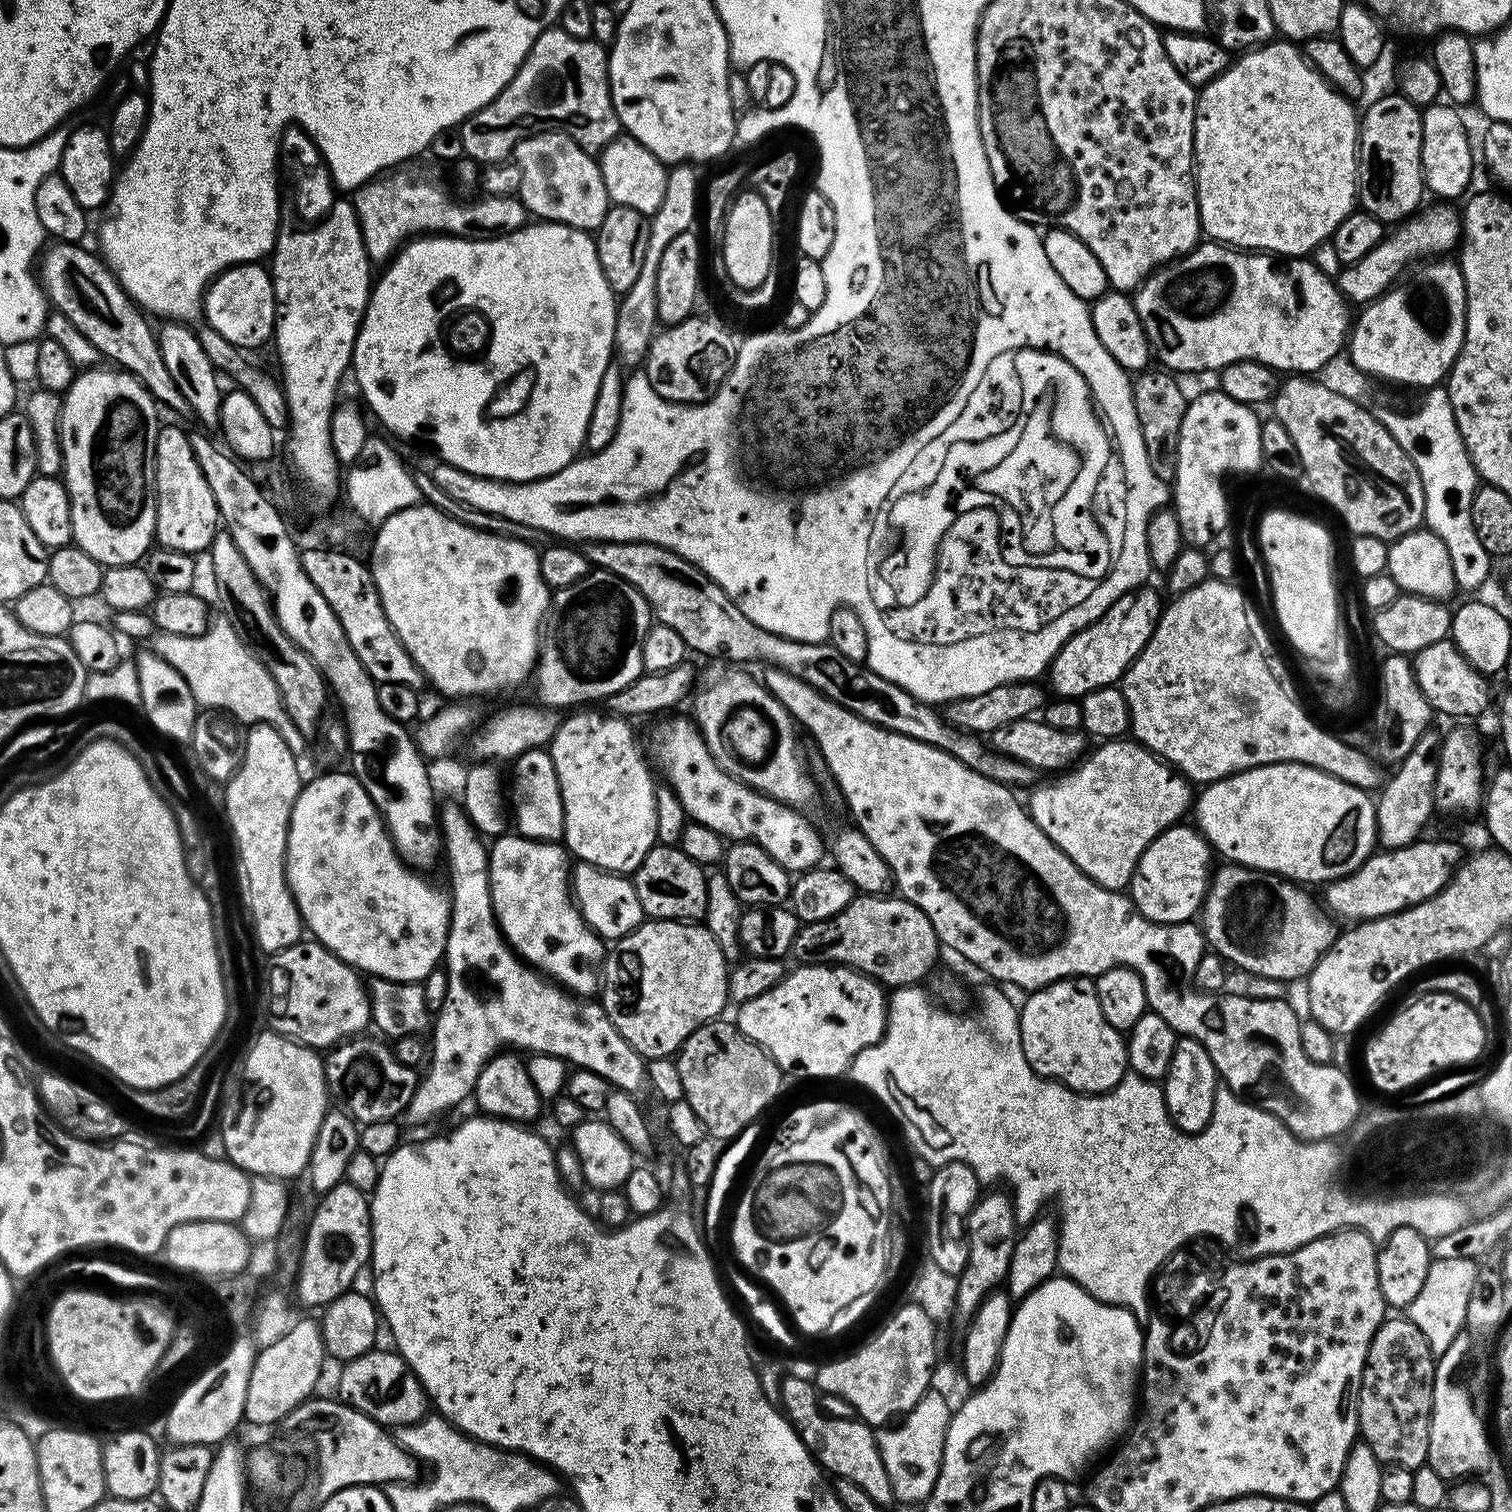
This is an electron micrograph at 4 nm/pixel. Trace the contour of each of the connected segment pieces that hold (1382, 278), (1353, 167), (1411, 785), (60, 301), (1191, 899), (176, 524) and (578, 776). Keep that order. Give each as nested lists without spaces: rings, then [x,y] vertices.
[[[1436,202],[1433,208],[1426,208],[1419,214],[1409,216],[1399,227],[1392,230],[1397,232],[1389,231],[1380,244],[1374,246],[1370,254],[1366,254],[1366,258],[1362,258],[1357,264],[1341,267],[1338,273],[1341,297],[1348,299],[1349,296],[1350,299],[1357,300],[1357,305],[1363,306],[1395,285],[1400,276],[1399,272],[1407,264],[1412,264],[1415,260],[1420,262],[1425,258],[1436,258],[1441,254],[1448,254],[1452,247],[1453,249],[1457,247],[1462,236],[1461,213],[1457,209],[1455,212],[1452,206],[1444,202]]]
[[[1283,38],[1277,39],[1275,42],[1269,42],[1261,47],[1253,48],[1245,51],[1239,57],[1240,60],[1233,63],[1221,76],[1215,76],[1209,84],[1203,85],[1199,89],[1196,97],[1196,117],[1194,118],[1195,130],[1192,131],[1192,146],[1194,149],[1194,183],[1196,185],[1196,200],[1200,204],[1200,226],[1203,235],[1209,241],[1219,242],[1225,246],[1231,246],[1237,250],[1259,250],[1264,254],[1275,254],[1280,258],[1304,258],[1315,252],[1319,244],[1325,243],[1331,237],[1332,231],[1336,229],[1346,217],[1353,212],[1358,204],[1358,112],[1355,112],[1353,101],[1347,100],[1345,96],[1336,91],[1319,72],[1316,71],[1313,65],[1309,64],[1305,53],[1300,52],[1295,43],[1289,42]]]
[[[1429,730],[1421,734],[1418,742],[1411,748],[1404,759],[1399,761],[1396,773],[1383,781],[1376,805],[1376,838],[1379,847],[1384,850],[1405,848],[1415,844],[1425,835],[1424,827],[1428,824],[1436,808],[1436,757],[1442,743],[1441,733]]]
[[[63,242],[55,243],[49,247],[41,257],[42,266],[38,268],[38,276],[41,281],[41,287],[45,290],[51,305],[59,312],[63,313],[90,342],[99,350],[100,354],[105,358],[114,360],[121,369],[135,376],[149,391],[153,397],[161,405],[165,404],[173,408],[178,414],[191,415],[192,407],[182,392],[178,390],[177,383],[170,377],[170,372],[166,368],[165,360],[161,356],[159,341],[155,331],[151,330],[148,319],[141,309],[133,302],[124,288],[116,280],[110,268],[104,263],[101,257],[96,257],[88,251],[80,248],[78,244],[66,244]]]
[[[1180,822],[1160,832],[1146,846],[1136,863],[1130,885],[1130,899],[1148,920],[1159,924],[1186,924],[1201,911],[1214,871],[1213,849],[1195,827]]]
[[[161,427],[156,446],[156,534],[160,548],[175,552],[207,553],[222,528],[218,504],[191,448],[189,433]]]
[[[576,710],[573,716],[565,715],[546,749],[552,755],[562,794],[562,844],[577,861],[598,866],[603,872],[632,874],[658,843],[658,784],[652,781],[653,769],[636,745],[636,732],[628,725],[631,723],[604,710],[588,711],[592,710]]]

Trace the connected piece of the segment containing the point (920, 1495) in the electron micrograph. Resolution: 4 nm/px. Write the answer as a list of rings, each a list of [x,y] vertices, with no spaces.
[[[930,1390],[915,1404],[912,1411],[899,1421],[900,1428],[888,1426],[879,1433],[882,1462],[886,1462],[886,1474],[890,1474],[897,1501],[909,1500],[919,1505],[928,1499],[936,1485],[944,1453],[944,1439],[953,1414],[953,1409],[948,1408],[947,1398],[936,1391]]]

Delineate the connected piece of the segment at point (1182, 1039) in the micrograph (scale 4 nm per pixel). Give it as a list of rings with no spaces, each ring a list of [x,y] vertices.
[[[1180,1036],[1174,1046],[1174,1058],[1170,1058],[1170,1070],[1162,1081],[1164,1105],[1172,1125],[1180,1132],[1200,1132],[1212,1120],[1218,1077],[1214,1058],[1206,1054],[1206,1046],[1189,1036]]]

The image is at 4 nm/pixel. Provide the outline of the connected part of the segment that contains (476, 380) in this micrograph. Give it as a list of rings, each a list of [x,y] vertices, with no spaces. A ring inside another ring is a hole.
[[[532,222],[516,232],[487,240],[425,234],[407,241],[381,272],[384,273],[380,281],[377,284],[375,281],[370,288],[350,368],[353,373],[356,371],[356,384],[365,402],[390,431],[409,436],[412,440],[425,440],[436,447],[443,463],[491,480],[540,480],[577,459],[578,453],[585,447],[586,426],[590,422],[590,410],[594,410],[594,398],[598,398],[598,386],[602,386],[602,374],[606,374],[606,366],[614,360],[614,326],[618,307],[617,297],[602,274],[596,241],[589,233],[564,224]]]

